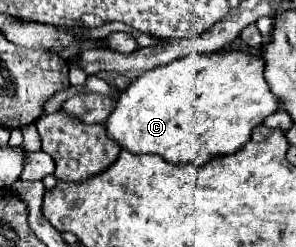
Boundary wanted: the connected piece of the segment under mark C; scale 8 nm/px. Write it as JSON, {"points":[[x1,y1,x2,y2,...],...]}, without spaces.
{"points":[[242,50,190,54,166,66,156,66,120,94,114,112,106,120,108,136,132,154,158,154,172,164,202,166,214,156,234,154,250,140,252,130,280,108,264,78,264,68,266,60,262,56,250,56]]}

